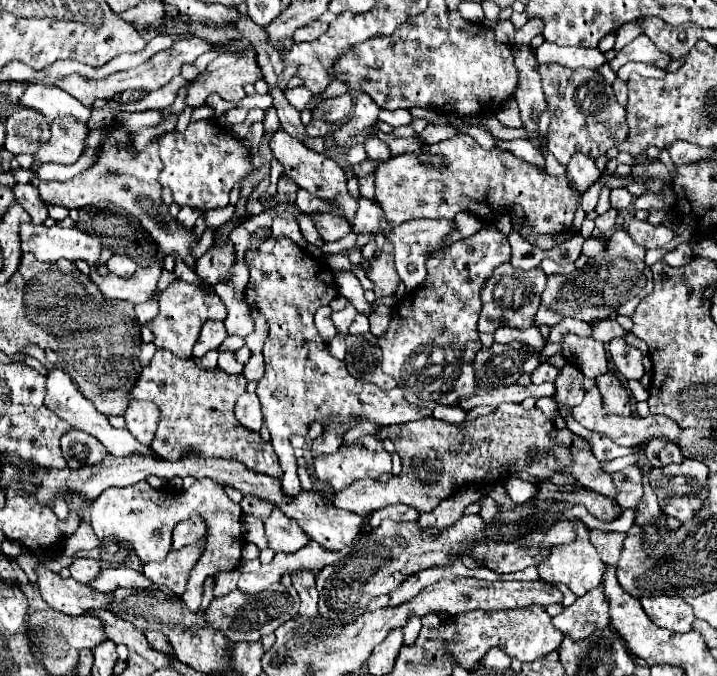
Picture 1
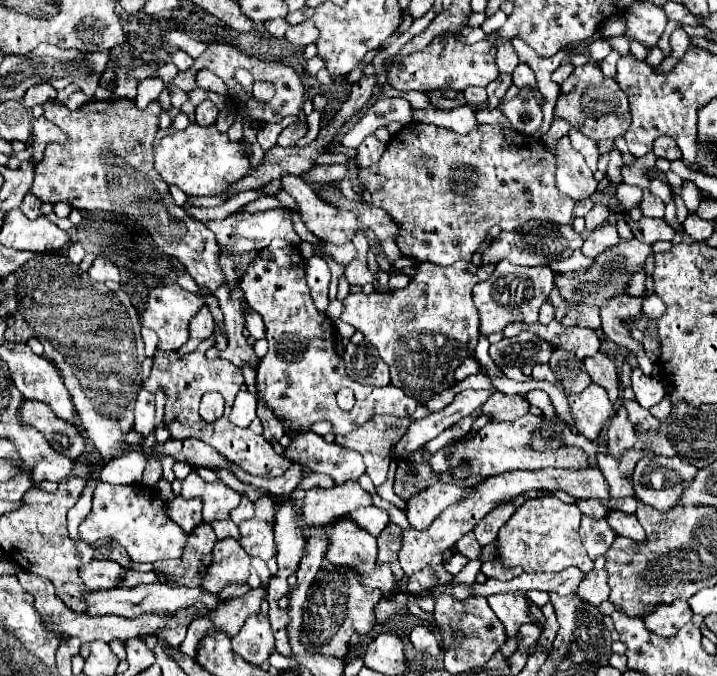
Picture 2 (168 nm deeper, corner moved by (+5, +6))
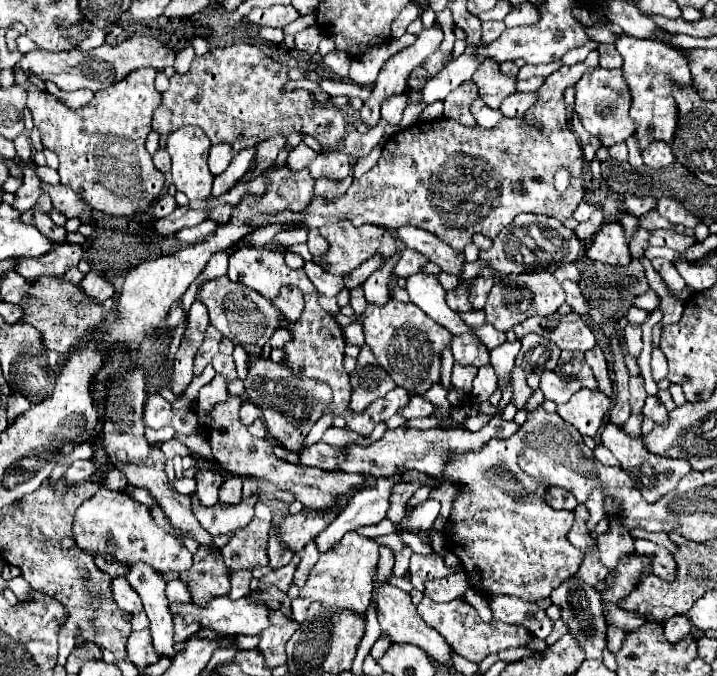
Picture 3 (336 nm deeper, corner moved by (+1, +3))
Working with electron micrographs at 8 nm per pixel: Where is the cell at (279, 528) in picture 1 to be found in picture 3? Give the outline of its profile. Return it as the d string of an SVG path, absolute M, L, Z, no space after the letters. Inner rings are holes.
M264 502L256 504L256 512L252 522L238 530L234 538L222 548L224 562L230 570L252 570L254 566L268 566L268 528L270 528L270 508Z

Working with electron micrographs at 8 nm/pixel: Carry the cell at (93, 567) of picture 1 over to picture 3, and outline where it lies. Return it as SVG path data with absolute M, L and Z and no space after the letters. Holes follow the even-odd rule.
M124 576L110 580L110 592L112 592L112 598L118 604L118 608L122 608L124 612L134 614L134 612L142 610L142 600L140 600L138 592L134 592L134 588L130 588L130 582Z

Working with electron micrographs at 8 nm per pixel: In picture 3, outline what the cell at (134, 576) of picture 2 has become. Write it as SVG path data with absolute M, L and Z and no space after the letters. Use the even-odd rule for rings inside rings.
M172 578L166 582L166 598L168 598L168 602L174 602L174 600L186 602L186 600L190 600L190 592L178 578Z

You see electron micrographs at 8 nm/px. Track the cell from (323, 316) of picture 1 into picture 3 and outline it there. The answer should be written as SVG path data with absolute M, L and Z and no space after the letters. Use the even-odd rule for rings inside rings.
M306 262L304 270L308 272L308 278L312 280L312 284L318 288L320 294L332 298L336 296L342 288L344 288L344 280L340 276L334 276L330 272L326 272L322 266L318 266L316 262Z

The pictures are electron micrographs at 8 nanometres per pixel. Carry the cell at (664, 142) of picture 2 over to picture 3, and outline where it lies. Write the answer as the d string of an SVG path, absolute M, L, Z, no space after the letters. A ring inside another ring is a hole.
M666 142L650 144L642 152L642 158L644 158L644 164L650 168L664 168L664 166L670 166L670 162L676 162L676 158L672 154L672 146Z

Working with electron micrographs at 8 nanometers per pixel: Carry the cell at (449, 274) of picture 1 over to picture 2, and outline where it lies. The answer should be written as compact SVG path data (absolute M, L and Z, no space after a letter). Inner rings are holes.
M458 261L458 263L450 265L450 267L440 267L440 265L434 265L434 263L422 263L422 265L418 265L418 275L412 279L412 283L410 283L406 289L388 291L388 293L384 293L384 295L380 295L380 293L370 293L370 295L366 295L366 293L350 293L350 295L342 301L342 303L344 303L344 309L342 309L340 321L350 323L356 331L364 333L364 337L374 343L374 347L378 349L378 353L382 355L382 359L388 363L392 383L394 383L396 387L400 387L408 397L414 397L416 401L422 403L422 401L428 401L434 393L440 393L440 391L452 387L452 383L454 383L454 369L456 369L466 357L470 357L470 355L468 355L468 347L470 347L470 349L476 347L476 343L478 343L478 333L480 333L480 331L478 331L478 309L476 309L476 305L474 305L474 301L472 301L472 289L474 289L476 283L486 281L486 279L490 277L490 273L494 273L494 265L478 265L478 267L476 267L476 265L468 263L468 261Z

